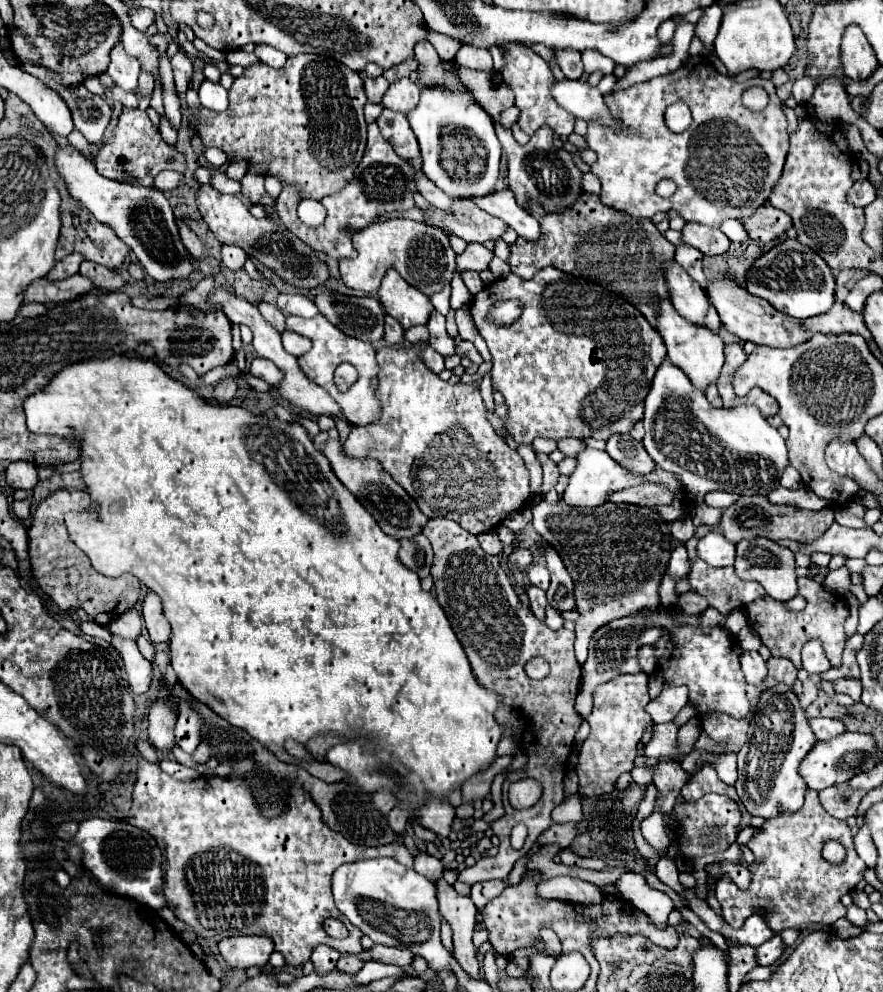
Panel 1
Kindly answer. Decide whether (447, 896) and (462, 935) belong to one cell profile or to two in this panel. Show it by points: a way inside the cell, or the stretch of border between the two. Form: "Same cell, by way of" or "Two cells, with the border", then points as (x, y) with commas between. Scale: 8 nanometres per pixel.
Same cell, by way of (463, 906)

